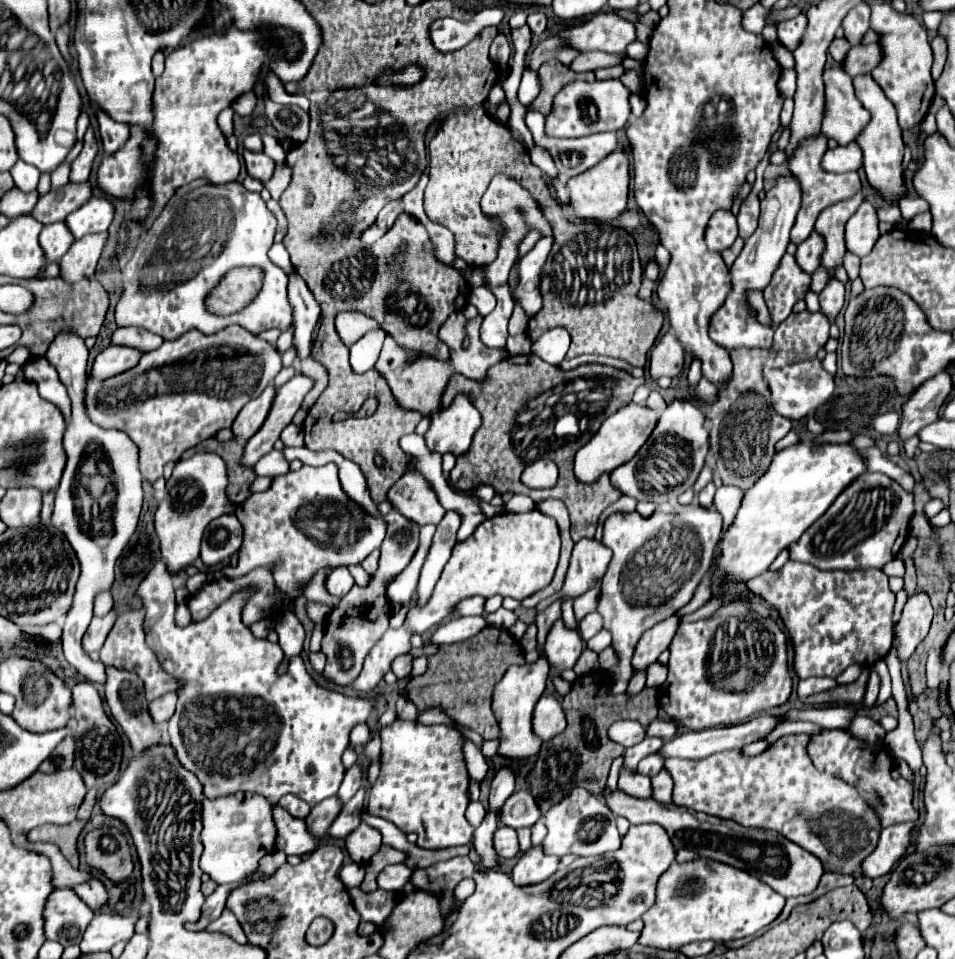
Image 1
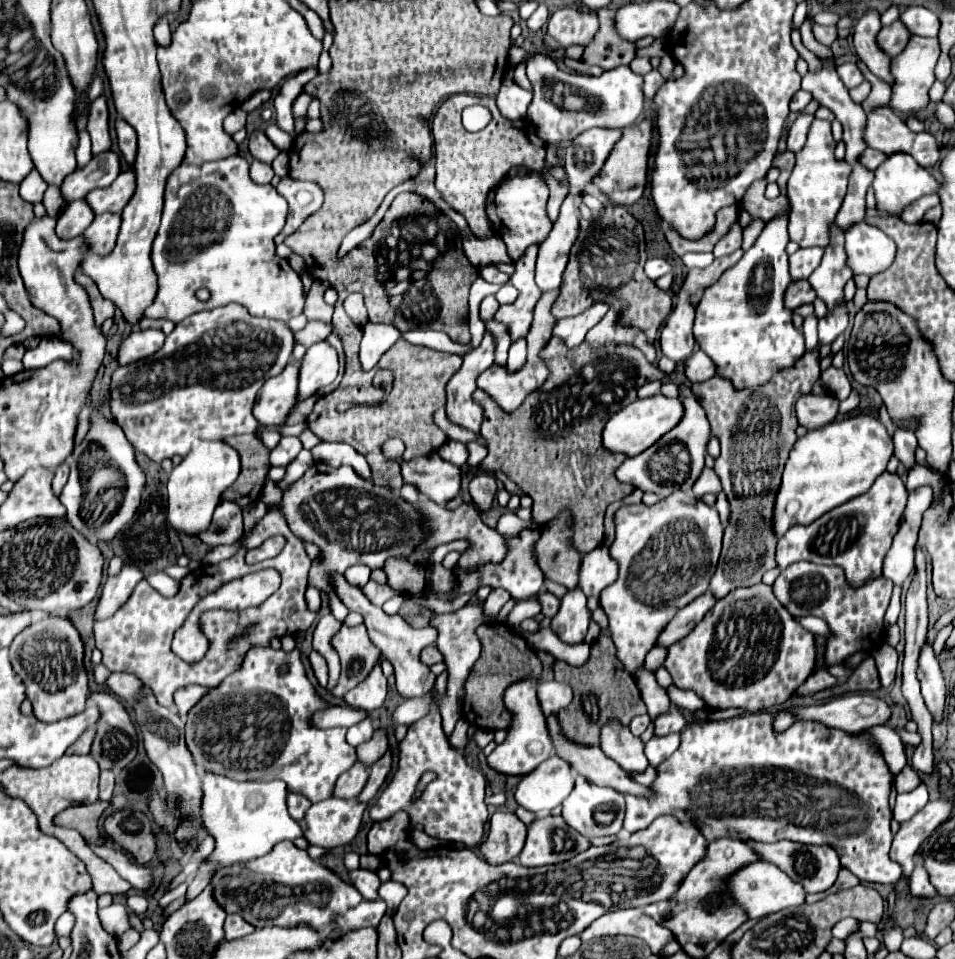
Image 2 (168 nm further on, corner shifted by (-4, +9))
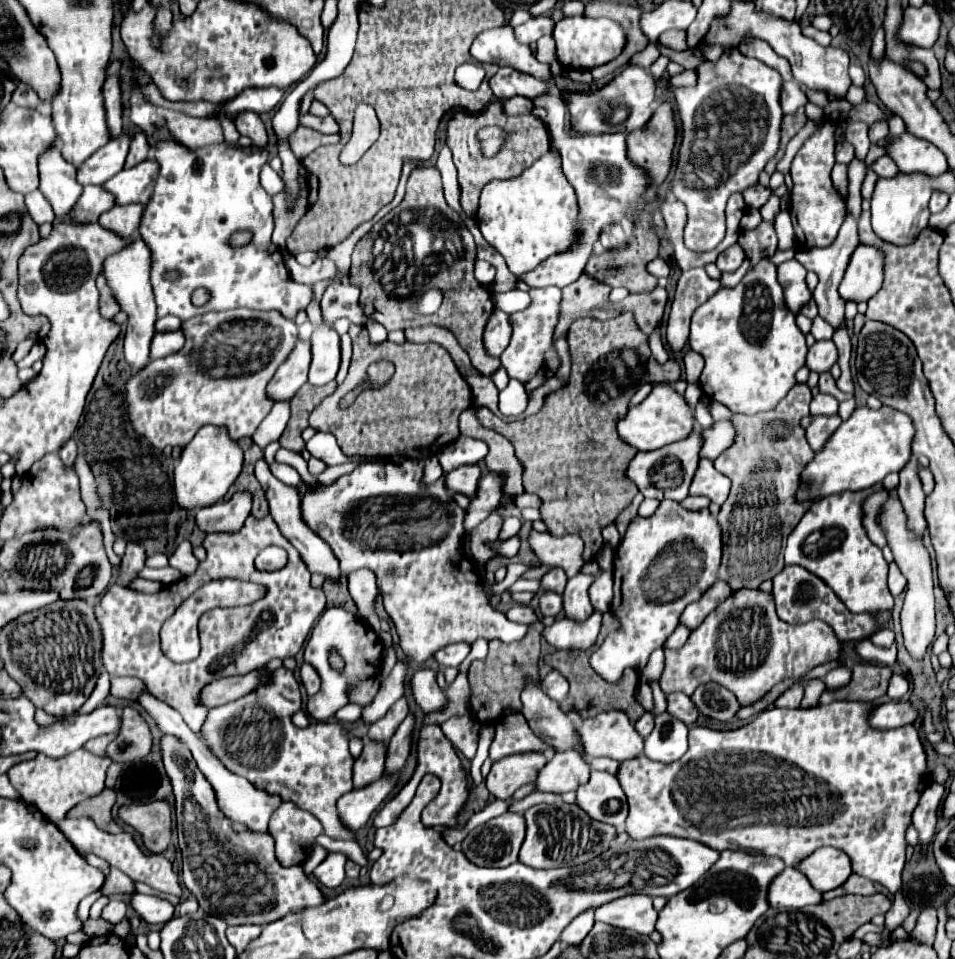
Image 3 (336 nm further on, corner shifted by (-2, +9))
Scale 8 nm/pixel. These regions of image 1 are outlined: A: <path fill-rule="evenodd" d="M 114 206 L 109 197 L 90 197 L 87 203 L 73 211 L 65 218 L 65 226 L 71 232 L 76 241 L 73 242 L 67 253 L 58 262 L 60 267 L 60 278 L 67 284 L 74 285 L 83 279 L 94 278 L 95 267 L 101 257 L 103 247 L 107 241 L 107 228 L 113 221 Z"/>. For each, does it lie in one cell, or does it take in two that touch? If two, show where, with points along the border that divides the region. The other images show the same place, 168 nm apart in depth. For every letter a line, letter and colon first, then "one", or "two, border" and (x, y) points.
A: two, border (106, 232), (89, 233), (76, 240)

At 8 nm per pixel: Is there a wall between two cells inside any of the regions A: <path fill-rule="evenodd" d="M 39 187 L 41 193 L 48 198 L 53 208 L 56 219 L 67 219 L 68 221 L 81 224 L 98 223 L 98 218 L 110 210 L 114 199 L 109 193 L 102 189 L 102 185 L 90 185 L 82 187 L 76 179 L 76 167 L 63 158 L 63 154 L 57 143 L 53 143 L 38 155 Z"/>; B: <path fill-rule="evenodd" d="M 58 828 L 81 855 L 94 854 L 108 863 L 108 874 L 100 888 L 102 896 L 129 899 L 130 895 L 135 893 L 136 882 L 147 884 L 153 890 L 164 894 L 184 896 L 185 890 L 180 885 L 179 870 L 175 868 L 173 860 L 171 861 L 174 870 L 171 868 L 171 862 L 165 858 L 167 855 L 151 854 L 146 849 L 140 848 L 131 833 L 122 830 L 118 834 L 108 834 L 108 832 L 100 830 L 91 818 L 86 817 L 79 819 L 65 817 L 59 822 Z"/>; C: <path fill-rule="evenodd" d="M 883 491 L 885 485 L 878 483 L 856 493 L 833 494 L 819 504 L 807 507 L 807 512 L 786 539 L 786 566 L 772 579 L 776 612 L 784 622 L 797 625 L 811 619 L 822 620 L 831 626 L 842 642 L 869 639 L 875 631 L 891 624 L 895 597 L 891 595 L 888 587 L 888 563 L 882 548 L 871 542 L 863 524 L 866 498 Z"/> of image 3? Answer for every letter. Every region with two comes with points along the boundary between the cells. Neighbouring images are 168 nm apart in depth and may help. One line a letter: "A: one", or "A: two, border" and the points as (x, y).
A: two, border (83, 187), (68, 211), (66, 218)
B: two, border (108, 865), (110, 864), (120, 869), (135, 882)
C: two, border (786, 565), (797, 564), (818, 575), (838, 598), (855, 613), (890, 610)

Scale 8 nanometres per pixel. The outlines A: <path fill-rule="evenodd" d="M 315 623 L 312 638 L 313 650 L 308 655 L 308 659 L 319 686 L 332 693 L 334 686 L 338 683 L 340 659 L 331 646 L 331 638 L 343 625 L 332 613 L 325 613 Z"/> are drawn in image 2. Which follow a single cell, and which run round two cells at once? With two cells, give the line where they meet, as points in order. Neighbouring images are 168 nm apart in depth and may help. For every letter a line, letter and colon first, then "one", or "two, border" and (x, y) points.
A: two, border (313, 650), (327, 664), (326, 687)

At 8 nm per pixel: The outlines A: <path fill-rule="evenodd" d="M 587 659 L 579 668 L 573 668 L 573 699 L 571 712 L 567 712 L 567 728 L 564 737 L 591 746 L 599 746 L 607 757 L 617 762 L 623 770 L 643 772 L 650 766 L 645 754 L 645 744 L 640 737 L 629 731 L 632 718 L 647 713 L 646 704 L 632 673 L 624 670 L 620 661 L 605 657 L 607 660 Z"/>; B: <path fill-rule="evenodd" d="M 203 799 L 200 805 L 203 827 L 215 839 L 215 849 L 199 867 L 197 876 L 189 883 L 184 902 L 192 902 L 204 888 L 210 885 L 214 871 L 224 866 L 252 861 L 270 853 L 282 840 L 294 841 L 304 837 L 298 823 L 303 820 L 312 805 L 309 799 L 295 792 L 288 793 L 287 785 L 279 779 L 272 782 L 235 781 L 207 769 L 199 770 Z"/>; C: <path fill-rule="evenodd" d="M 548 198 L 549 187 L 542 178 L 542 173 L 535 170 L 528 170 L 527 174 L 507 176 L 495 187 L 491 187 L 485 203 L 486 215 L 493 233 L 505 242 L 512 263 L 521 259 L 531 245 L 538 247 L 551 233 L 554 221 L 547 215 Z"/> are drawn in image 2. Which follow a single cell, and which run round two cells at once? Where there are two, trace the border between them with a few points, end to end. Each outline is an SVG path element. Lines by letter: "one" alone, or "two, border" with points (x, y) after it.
A: two, border (627, 726), (619, 720), (607, 721), (599, 731), (598, 745)
B: two, border (288, 793), (285, 801), (287, 810), (297, 823)
C: one

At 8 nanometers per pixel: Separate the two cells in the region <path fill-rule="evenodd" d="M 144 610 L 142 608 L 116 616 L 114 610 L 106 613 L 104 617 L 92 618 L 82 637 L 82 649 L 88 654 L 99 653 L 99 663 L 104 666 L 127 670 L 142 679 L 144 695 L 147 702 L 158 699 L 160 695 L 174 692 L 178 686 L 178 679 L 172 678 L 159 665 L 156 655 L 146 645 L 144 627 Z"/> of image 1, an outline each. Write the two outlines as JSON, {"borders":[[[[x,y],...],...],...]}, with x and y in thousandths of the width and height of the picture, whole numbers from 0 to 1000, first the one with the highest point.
{"borders":[[[[149,634],[124,641],[104,681],[104,691],[109,692],[109,694],[117,694],[121,696],[121,698],[142,702],[151,712],[151,725],[154,732],[157,732],[165,729],[168,725],[182,722],[186,715],[186,708],[180,707],[174,700],[171,700],[163,687],[163,683],[153,673],[150,648],[151,636]]],[[[119,636],[111,639],[109,643],[96,644],[86,664],[86,677],[92,682],[105,681],[113,661],[120,651],[123,642]]]]}

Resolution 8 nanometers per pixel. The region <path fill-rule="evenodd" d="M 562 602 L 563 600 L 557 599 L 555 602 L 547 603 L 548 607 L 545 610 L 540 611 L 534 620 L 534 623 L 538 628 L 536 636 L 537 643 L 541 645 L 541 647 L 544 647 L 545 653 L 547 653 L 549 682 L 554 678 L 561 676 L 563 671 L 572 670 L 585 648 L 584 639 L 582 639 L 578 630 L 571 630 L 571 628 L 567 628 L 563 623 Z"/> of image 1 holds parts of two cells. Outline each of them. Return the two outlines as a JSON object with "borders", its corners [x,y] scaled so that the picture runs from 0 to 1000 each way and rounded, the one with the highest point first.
{"borders":[[[[583,625],[581,628],[573,629],[574,633],[571,636],[565,637],[559,647],[559,650],[563,655],[561,667],[566,675],[571,674],[576,654],[578,654],[584,645],[588,645],[588,628],[590,626]]],[[[584,645],[576,654],[570,674],[575,692],[575,711],[587,705],[590,700],[599,699],[612,676],[613,669],[605,657],[594,655],[590,647]]]]}

